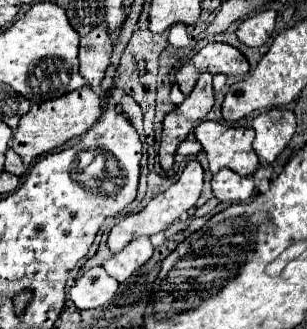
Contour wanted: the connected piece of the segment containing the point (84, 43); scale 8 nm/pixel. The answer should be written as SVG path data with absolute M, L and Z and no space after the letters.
M94 27L80 39L80 73L94 87L100 85L110 65L112 41L104 27Z

